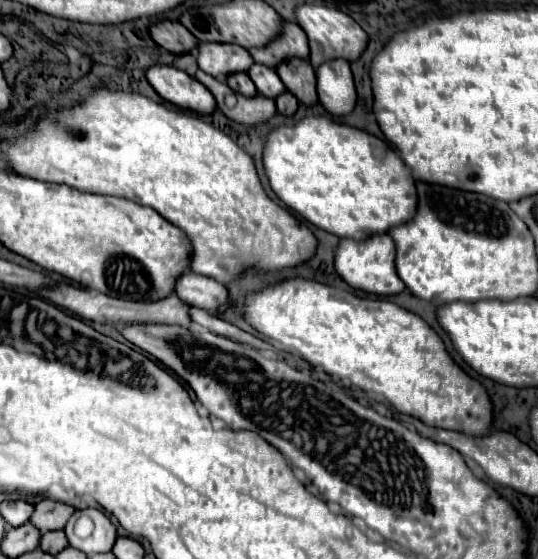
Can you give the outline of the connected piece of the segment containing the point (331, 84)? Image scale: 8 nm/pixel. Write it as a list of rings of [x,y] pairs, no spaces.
[[[327,61],[317,69],[317,93],[327,113],[343,119],[355,109],[357,91],[347,61]]]

